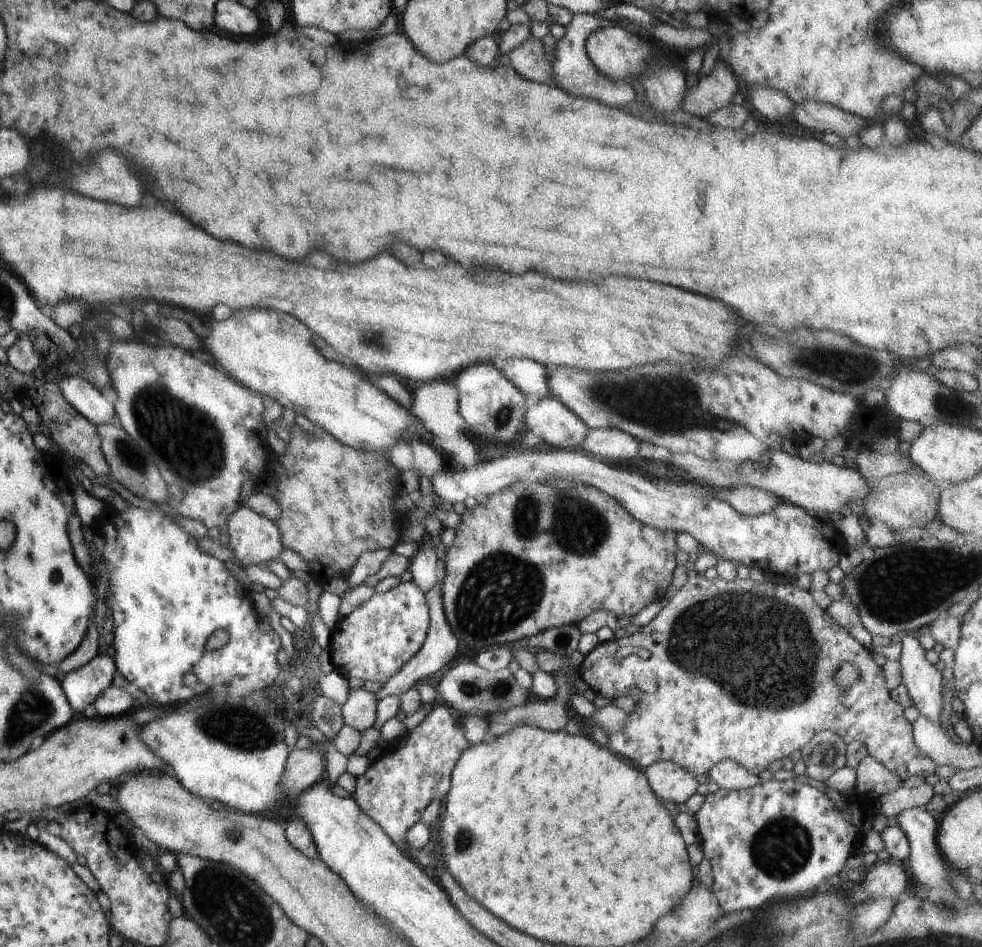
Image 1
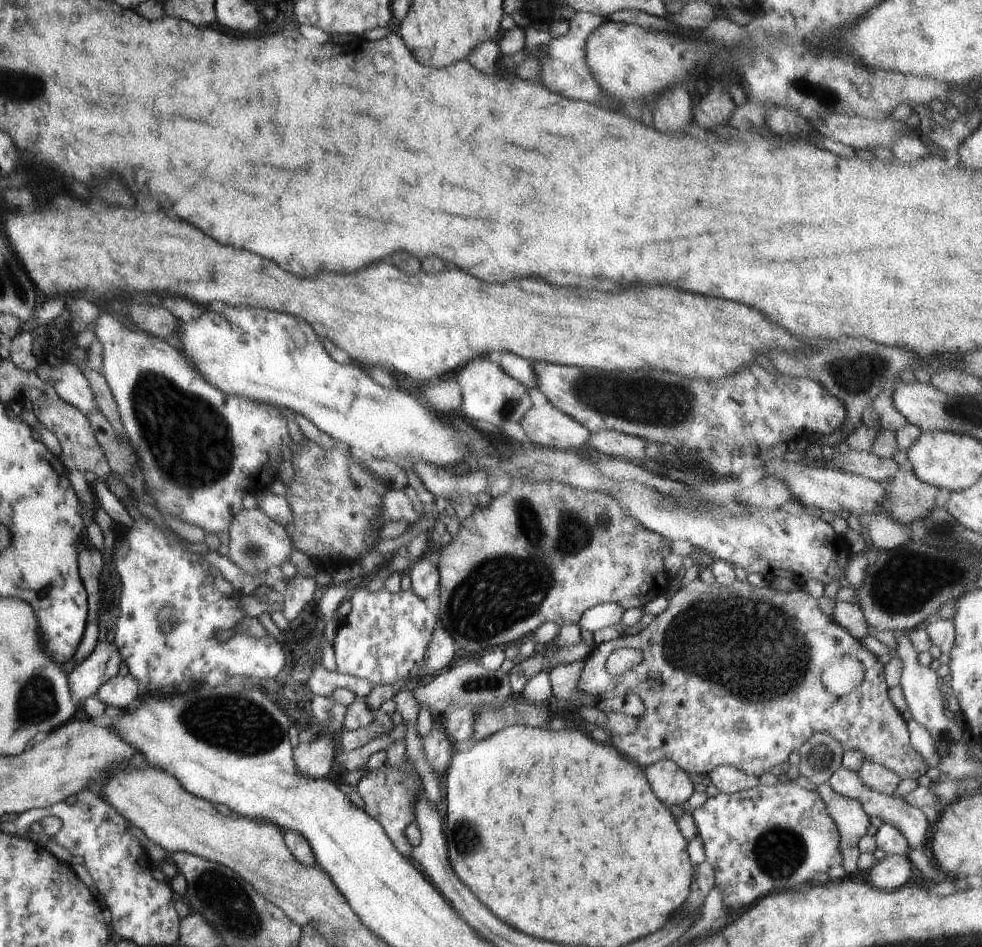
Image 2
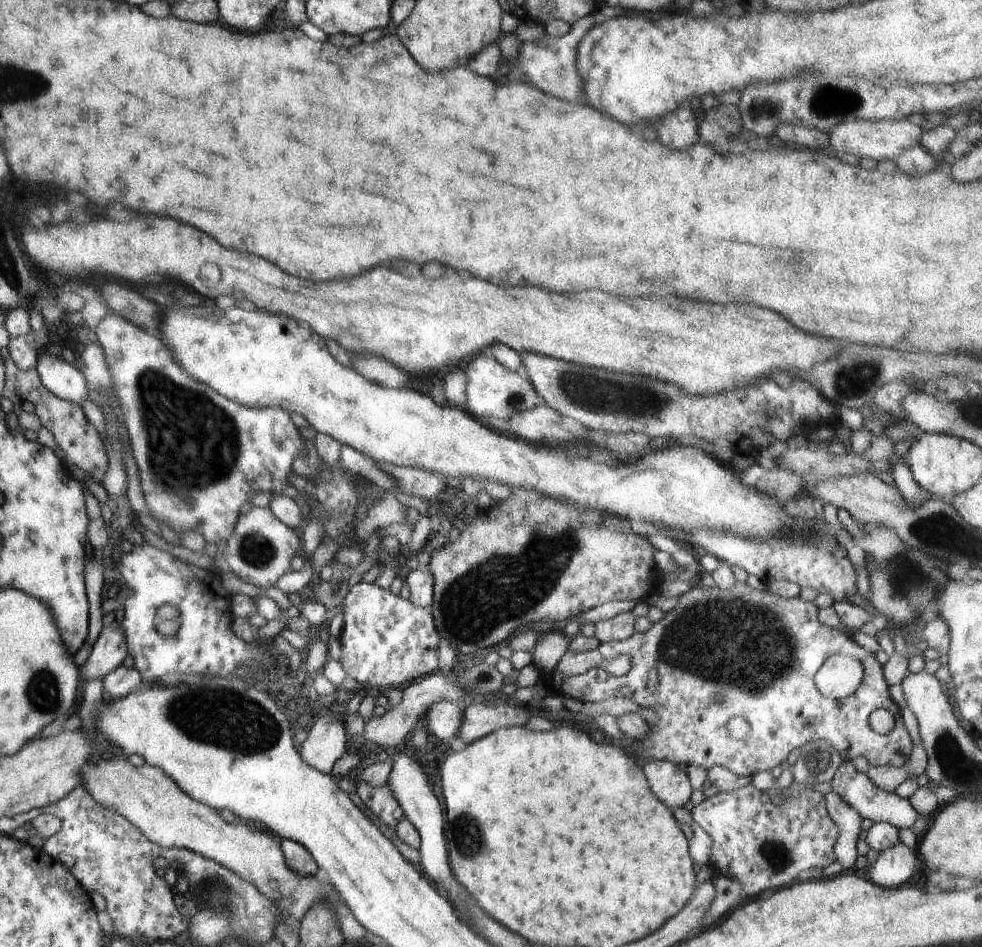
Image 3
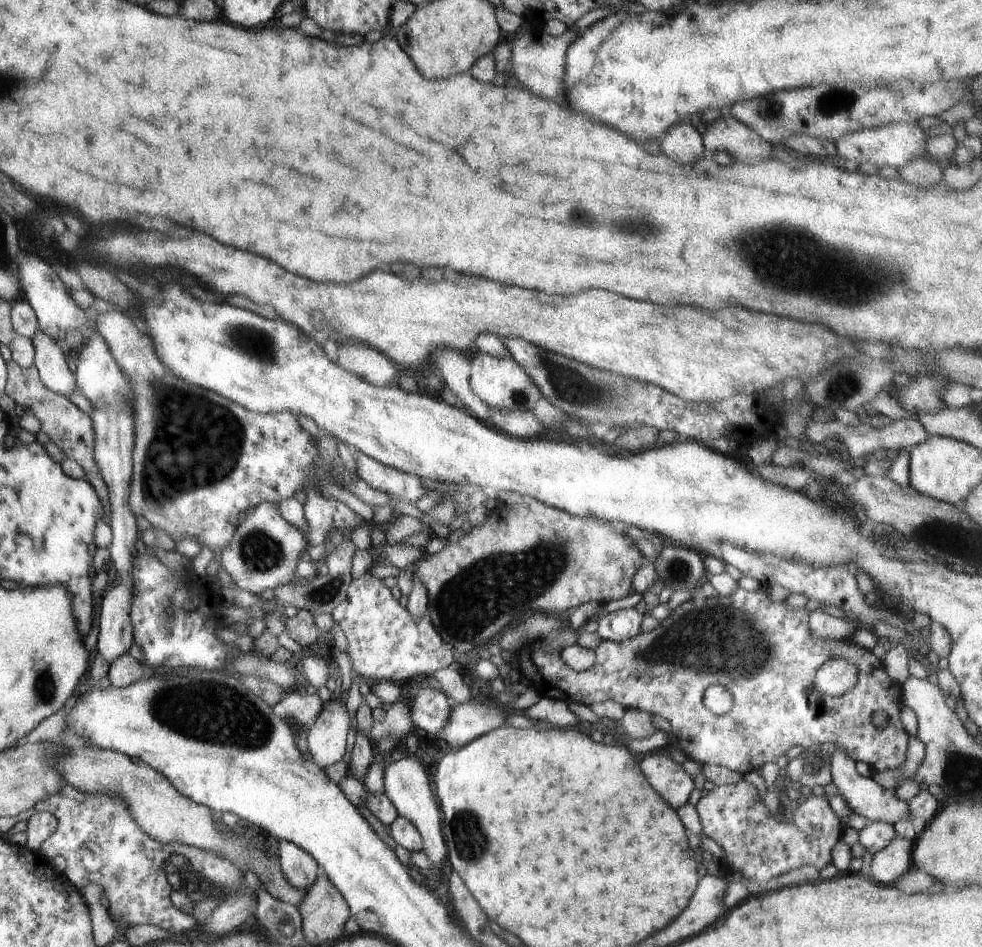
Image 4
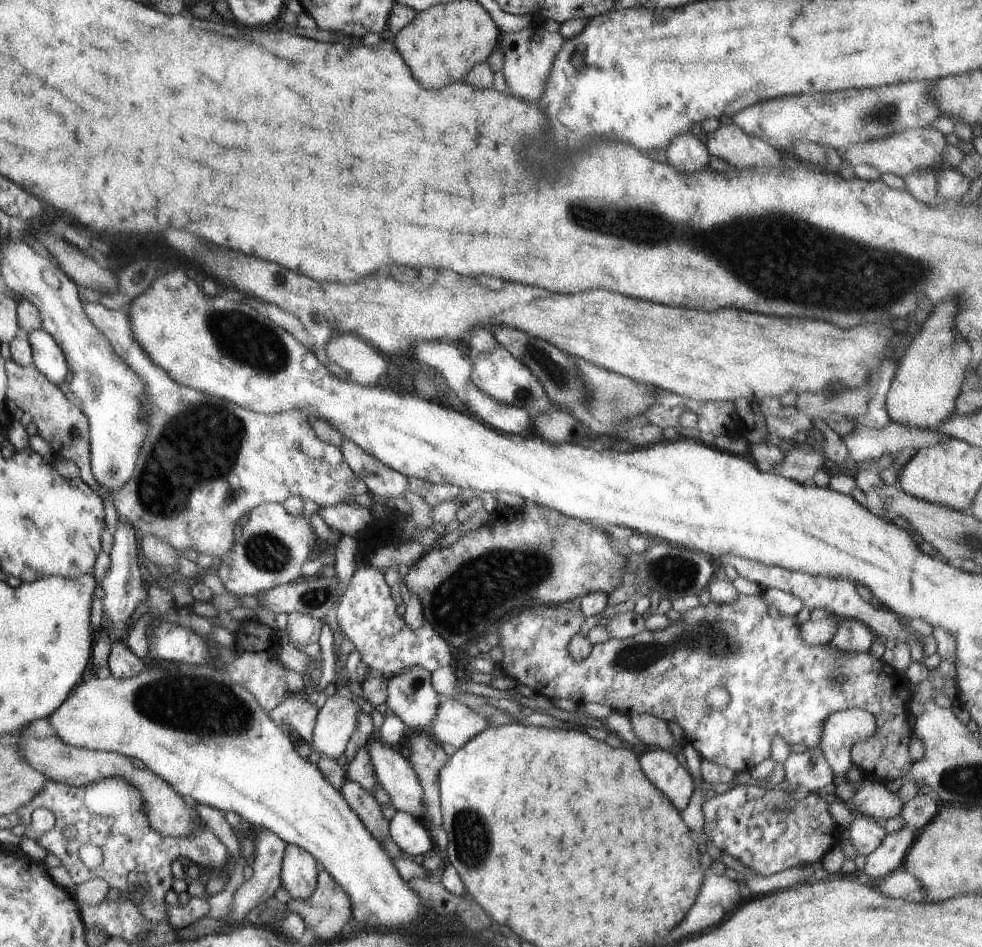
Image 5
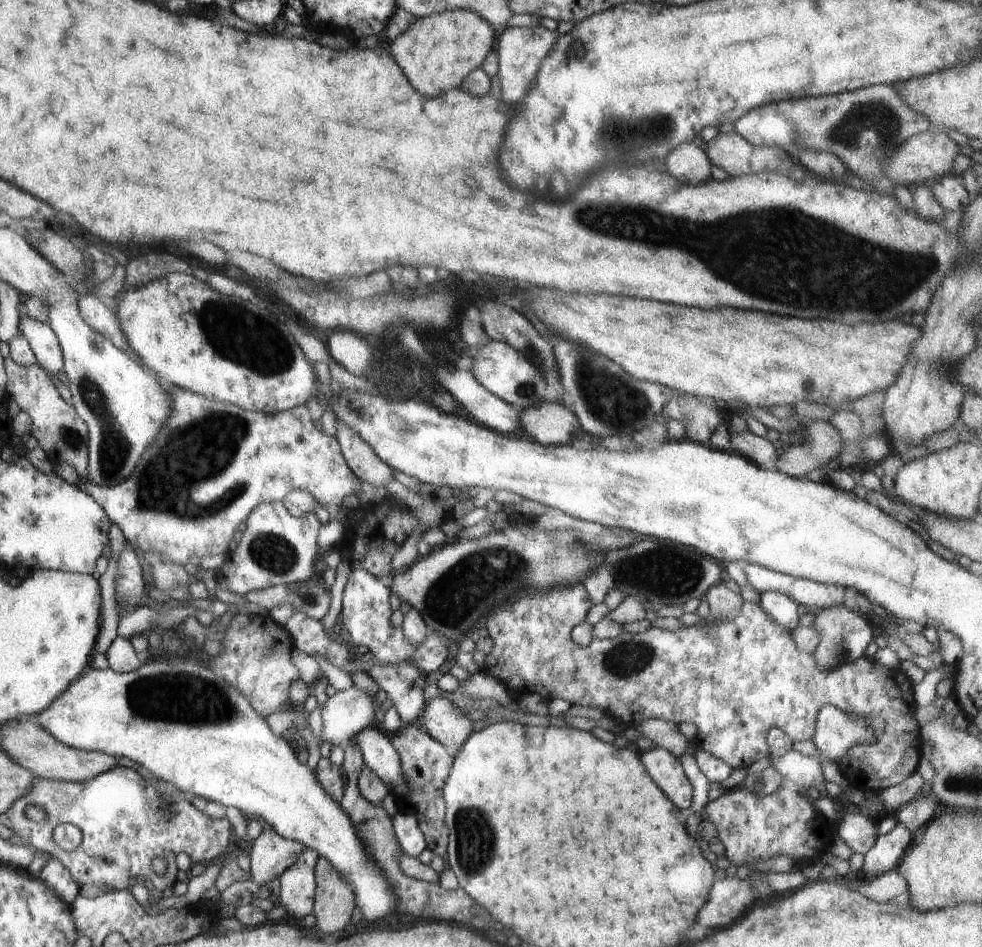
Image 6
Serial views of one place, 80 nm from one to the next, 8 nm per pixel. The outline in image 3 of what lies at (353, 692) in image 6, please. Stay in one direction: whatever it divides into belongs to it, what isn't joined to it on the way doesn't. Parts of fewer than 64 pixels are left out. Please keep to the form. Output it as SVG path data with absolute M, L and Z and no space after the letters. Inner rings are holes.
M321 712L315 716L311 727L301 744L300 756L304 762L328 775L336 761L350 750L342 713Z

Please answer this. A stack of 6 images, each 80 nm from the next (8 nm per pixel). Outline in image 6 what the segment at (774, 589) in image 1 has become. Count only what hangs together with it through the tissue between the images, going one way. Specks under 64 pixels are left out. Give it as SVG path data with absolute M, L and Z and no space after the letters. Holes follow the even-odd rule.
M576 583L575 585L552 585L544 590L534 587L519 599L512 602L506 601L503 605L496 607L485 618L486 630L488 630L489 635L493 638L494 644L493 649L486 655L485 667L482 673L492 676L492 678L496 678L498 682L501 682L505 686L509 698L513 700L518 700L523 694L540 694L544 701L547 702L550 702L554 698L562 698L562 700L569 702L570 705L581 704L590 706L590 708L602 708L605 716L619 721L626 727L636 728L644 719L662 719L663 721L677 725L683 722L693 722L697 728L696 747L700 747L702 750L712 754L712 756L723 760L734 770L748 769L754 762L760 762L760 760L764 760L764 758L770 756L767 734L774 727L782 730L793 743L796 741L813 740L818 709L822 705L832 705L851 717L858 716L865 719L865 722L872 726L873 735L875 736L872 741L856 743L854 749L848 750L845 754L842 764L837 766L840 772L846 776L850 785L856 786L856 788L863 789L864 791L879 792L886 787L904 782L906 778L917 770L918 762L922 757L921 746L924 740L915 715L916 706L914 702L913 684L905 676L904 672L902 672L902 669L886 668L886 666L876 660L858 657L854 662L822 673L816 668L813 653L801 653L794 644L791 634L785 628L780 627L777 622L774 622L774 619L767 618L760 603L757 604L750 601L744 601L741 613L729 621L716 621L713 617L702 618L704 621L702 628L683 626L676 632L665 631L664 629L651 626L643 633L632 634L631 632L622 632L613 639L608 640L593 638L588 646L581 647L572 639L570 640L570 610L590 610L592 606L593 602L590 600L584 585L582 583Z

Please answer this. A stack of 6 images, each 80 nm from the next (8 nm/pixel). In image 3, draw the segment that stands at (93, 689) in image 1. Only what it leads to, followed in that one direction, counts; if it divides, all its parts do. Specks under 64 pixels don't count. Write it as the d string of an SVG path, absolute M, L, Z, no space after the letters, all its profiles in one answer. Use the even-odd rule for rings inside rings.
M120 619L108 626L103 626L93 644L90 656L79 668L79 680L104 678L122 665L127 654L128 649Z

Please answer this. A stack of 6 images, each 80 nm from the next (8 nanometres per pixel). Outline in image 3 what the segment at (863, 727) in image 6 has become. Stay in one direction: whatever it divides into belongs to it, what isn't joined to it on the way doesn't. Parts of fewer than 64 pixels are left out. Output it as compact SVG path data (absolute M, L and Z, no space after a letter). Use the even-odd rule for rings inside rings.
M844 760L839 764L834 776L831 780L832 792L839 794L858 814L861 818L870 818L874 823L890 823L898 830L901 828L913 828L914 823L920 815L912 805L895 792L888 792L881 788L875 787L868 775L861 773L852 761Z

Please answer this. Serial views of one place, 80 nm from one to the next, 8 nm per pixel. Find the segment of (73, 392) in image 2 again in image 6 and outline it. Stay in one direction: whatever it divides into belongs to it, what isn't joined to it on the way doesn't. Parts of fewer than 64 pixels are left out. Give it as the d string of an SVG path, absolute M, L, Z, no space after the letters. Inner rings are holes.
M22 311L19 316L19 330L26 337L39 366L62 377L63 356L58 337L52 327Z

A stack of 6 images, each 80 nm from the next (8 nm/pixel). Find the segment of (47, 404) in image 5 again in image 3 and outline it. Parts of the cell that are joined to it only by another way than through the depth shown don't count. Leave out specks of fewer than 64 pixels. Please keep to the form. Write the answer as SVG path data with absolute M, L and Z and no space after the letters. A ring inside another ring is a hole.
M12 359L5 360L5 387L3 396L12 400L13 403L32 402L35 414L40 418L41 426L44 426L55 438L56 446L62 448L65 457L65 465L72 462L86 472L89 478L101 484L108 468L105 455L105 446L99 432L86 418L79 404L61 399L52 394L40 380L37 370L20 370Z

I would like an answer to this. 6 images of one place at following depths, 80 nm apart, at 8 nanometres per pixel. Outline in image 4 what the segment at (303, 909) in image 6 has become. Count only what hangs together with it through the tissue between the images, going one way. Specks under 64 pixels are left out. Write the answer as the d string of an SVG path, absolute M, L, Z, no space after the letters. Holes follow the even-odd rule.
M279 841L277 858L284 878L295 889L306 891L314 884L318 863L303 848L288 841Z

